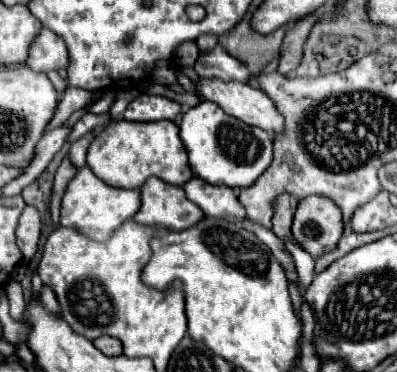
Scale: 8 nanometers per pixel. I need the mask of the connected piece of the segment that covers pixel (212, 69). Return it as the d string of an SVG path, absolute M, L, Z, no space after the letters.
M216 45L210 53L200 53L200 57L194 63L194 71L198 77L210 77L210 79L224 79L224 81L240 81L248 83L250 71L234 59L232 55L226 53L224 47Z

